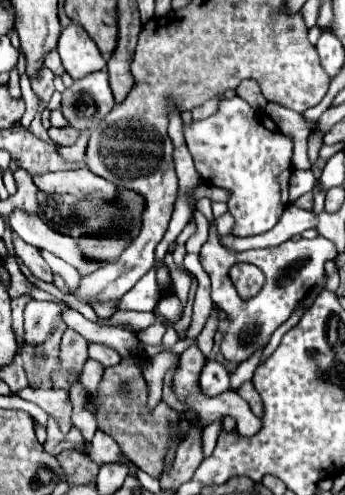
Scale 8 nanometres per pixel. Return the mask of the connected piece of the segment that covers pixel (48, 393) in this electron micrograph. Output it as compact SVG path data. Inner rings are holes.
M24 389L20 395L28 401L34 401L40 405L52 419L58 421L58 427L62 433L68 433L72 429L72 403L68 399L68 391L62 389Z

